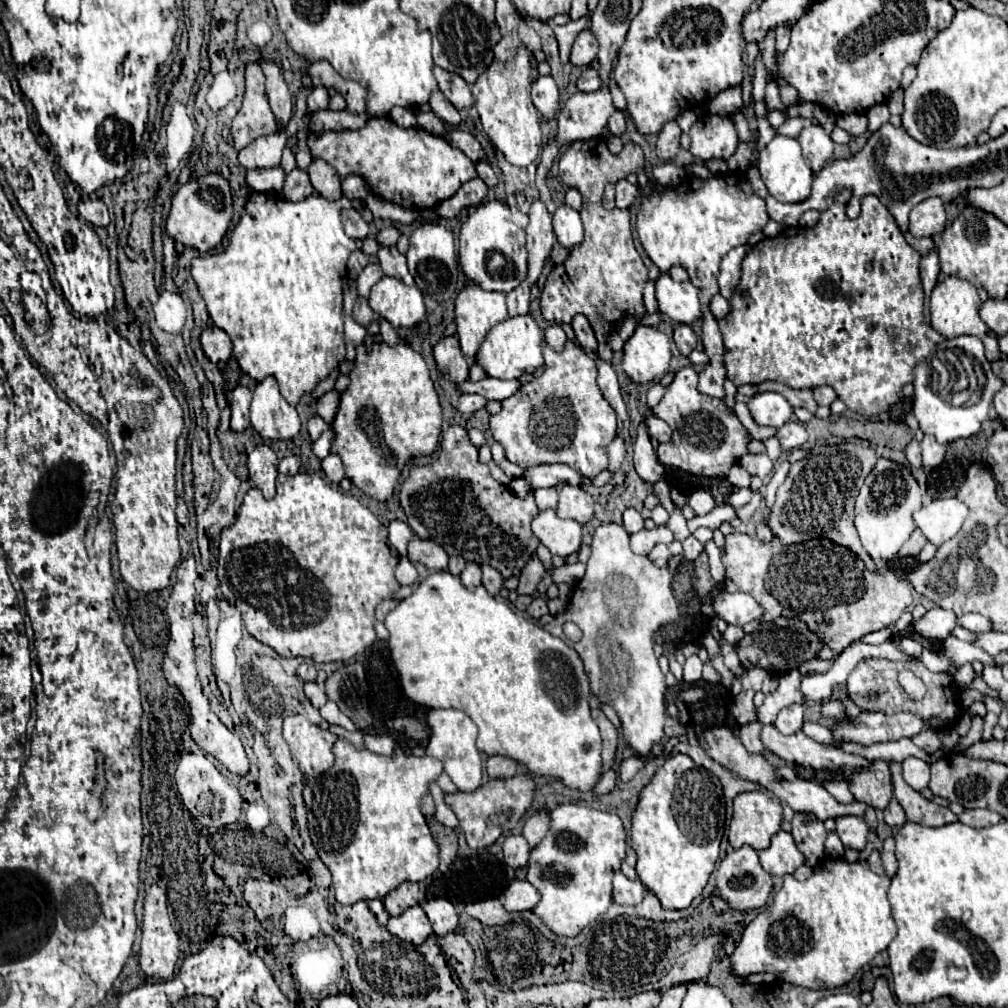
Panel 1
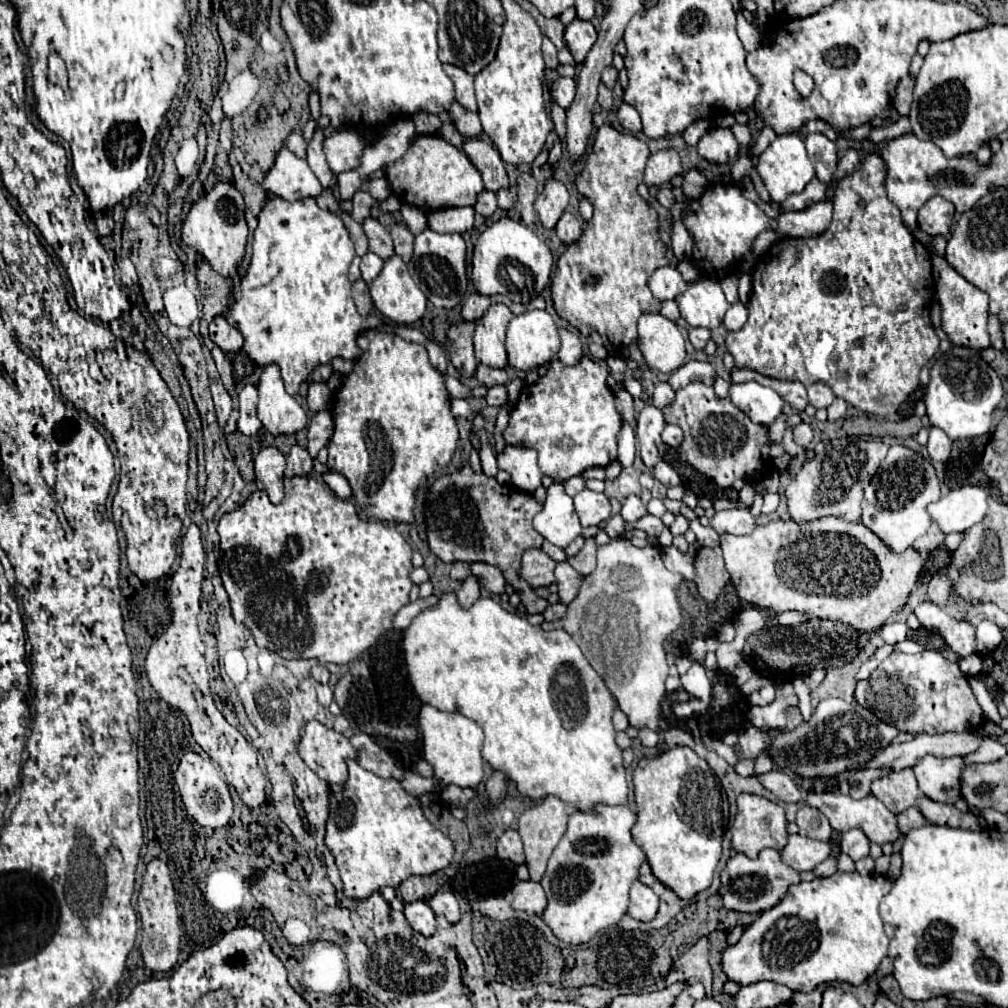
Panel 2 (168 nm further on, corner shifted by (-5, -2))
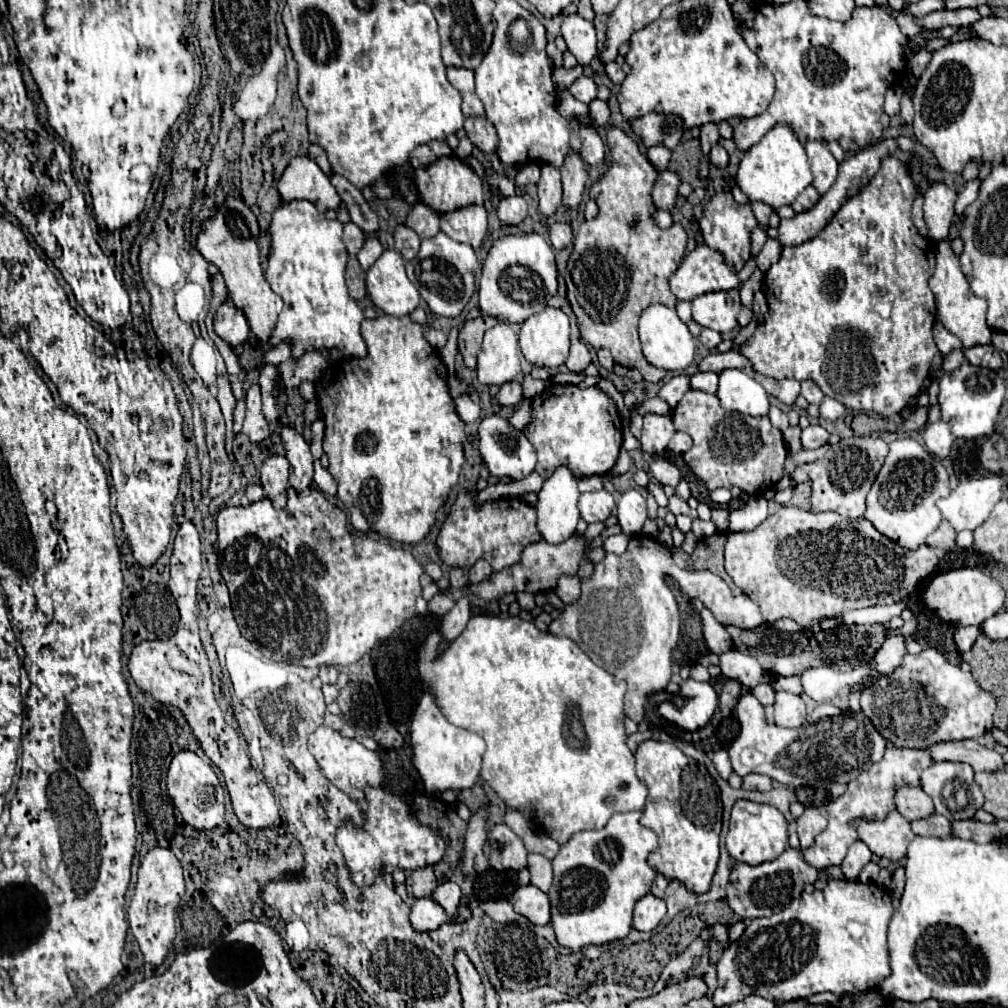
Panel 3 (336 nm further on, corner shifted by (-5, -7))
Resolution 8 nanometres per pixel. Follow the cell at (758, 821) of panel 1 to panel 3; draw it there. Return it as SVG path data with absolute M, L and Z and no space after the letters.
M737 800L731 812L731 824L727 834L727 850L737 862L751 866L775 860L787 846L787 820L785 816L769 804L757 804L751 800Z

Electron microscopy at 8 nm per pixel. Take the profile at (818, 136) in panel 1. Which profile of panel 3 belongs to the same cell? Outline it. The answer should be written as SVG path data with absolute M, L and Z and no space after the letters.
M807 142L805 144L805 150L807 150L807 156L811 160L811 170L813 170L813 186L817 188L819 194L825 194L835 178L837 178L837 160L835 156L827 150L825 142Z

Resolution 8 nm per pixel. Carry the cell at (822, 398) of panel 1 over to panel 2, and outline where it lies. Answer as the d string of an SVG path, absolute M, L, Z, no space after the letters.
M813 383L807 387L807 395L809 395L809 403L819 409L819 407L829 407L831 401L835 399L833 391L825 385L825 383Z

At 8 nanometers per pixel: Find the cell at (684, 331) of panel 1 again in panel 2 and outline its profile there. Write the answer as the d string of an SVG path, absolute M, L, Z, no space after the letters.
M703 327L689 329L689 341L693 343L693 347L695 347L695 349L705 349L705 345L707 345L709 337L711 337L709 329L703 329Z

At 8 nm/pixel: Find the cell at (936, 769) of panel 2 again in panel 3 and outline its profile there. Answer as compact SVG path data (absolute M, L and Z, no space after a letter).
M933 762L921 774L921 788L935 802L935 812L949 820L973 818L975 810L979 810L985 800L973 780L973 768L969 764L961 764L961 762Z

